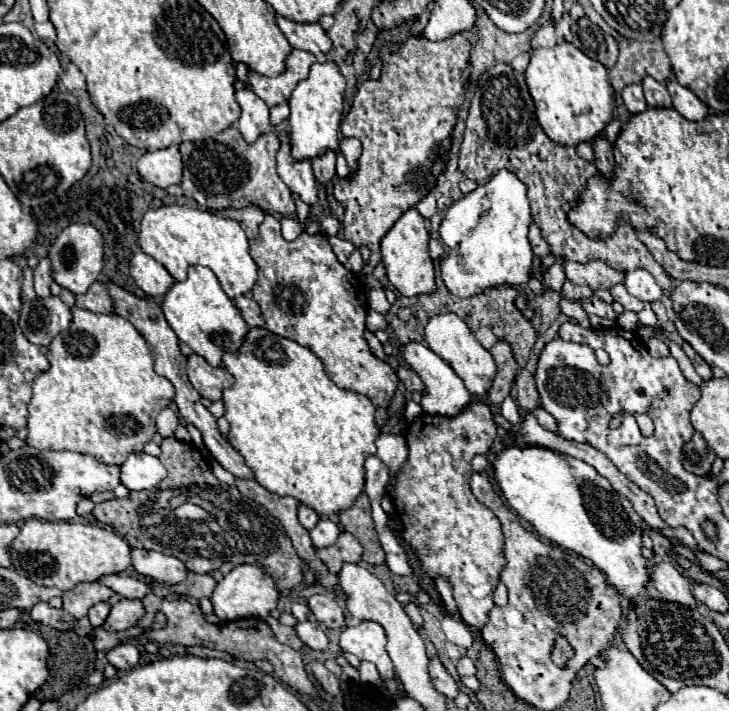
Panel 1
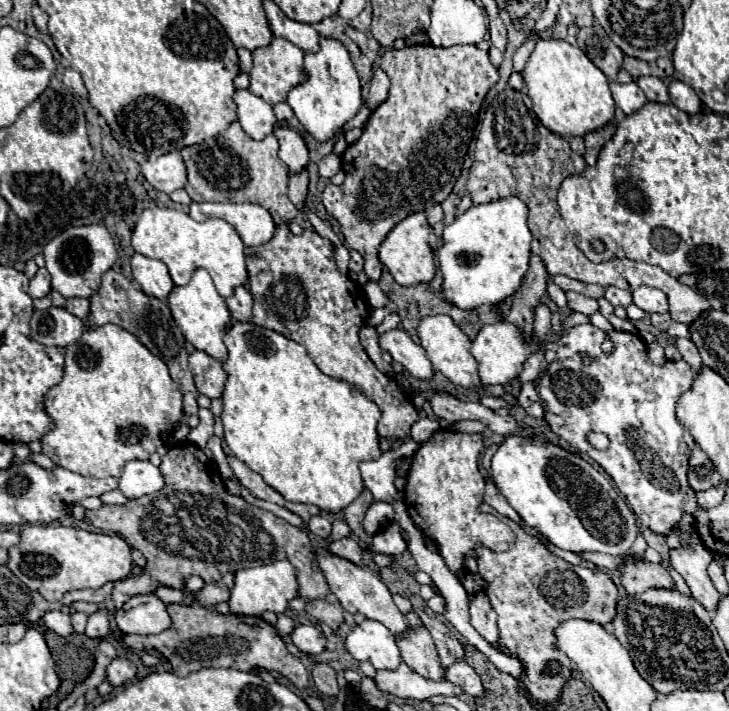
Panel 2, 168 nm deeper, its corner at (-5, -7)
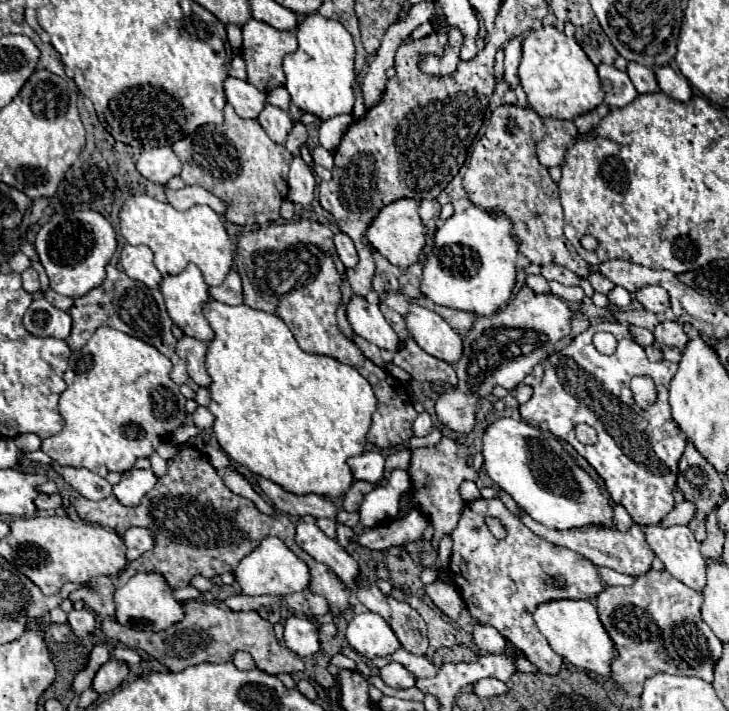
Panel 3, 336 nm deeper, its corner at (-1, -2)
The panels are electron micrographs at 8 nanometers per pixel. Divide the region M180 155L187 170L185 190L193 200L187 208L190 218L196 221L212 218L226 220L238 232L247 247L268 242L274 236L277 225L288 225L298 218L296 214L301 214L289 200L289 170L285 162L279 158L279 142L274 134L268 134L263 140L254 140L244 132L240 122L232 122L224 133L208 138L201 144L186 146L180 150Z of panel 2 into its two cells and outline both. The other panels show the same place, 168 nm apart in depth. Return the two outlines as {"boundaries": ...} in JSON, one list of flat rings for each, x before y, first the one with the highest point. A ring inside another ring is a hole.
{"boundaries":[[[232,122,230,128,227,128,224,133,208,138,201,144,186,146,180,150,180,155,182,155,187,170,185,190,193,201,258,204,270,212,270,216,277,225,288,225,298,218,296,214,301,214,299,209,296,209,296,206,289,200,289,170,285,162,279,158,279,142,274,134,268,134,263,140,254,140,244,132,240,122]],[[192,201,187,210,190,218,196,221,226,220,247,247,260,246,271,240,277,226,270,212,254,203]]]}

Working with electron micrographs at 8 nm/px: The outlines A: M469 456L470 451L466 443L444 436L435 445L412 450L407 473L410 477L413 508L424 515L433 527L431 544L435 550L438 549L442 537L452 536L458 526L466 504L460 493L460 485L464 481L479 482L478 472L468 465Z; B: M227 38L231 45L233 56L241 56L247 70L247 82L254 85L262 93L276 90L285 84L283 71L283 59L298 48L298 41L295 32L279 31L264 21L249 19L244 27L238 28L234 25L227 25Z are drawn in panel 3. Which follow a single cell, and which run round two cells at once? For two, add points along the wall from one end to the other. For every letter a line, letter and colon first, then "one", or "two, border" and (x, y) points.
A: one
B: two, border (241, 28), (242, 42), (241, 55)

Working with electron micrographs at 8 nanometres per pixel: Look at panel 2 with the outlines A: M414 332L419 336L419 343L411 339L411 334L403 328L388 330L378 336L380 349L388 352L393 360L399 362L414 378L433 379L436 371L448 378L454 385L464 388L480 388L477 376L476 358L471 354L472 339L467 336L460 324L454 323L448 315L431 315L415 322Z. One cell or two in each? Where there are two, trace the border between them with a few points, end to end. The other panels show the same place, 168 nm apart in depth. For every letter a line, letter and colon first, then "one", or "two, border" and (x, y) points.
A: two, border (419, 342), (427, 357), (435, 371)

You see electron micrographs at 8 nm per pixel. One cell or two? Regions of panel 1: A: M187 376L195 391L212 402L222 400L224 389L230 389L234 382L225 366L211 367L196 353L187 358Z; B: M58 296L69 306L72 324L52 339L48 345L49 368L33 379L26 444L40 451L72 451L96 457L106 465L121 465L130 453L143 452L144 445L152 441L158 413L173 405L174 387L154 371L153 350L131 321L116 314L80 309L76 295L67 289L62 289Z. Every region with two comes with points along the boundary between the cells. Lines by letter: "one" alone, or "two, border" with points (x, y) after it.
A: one
B: one

